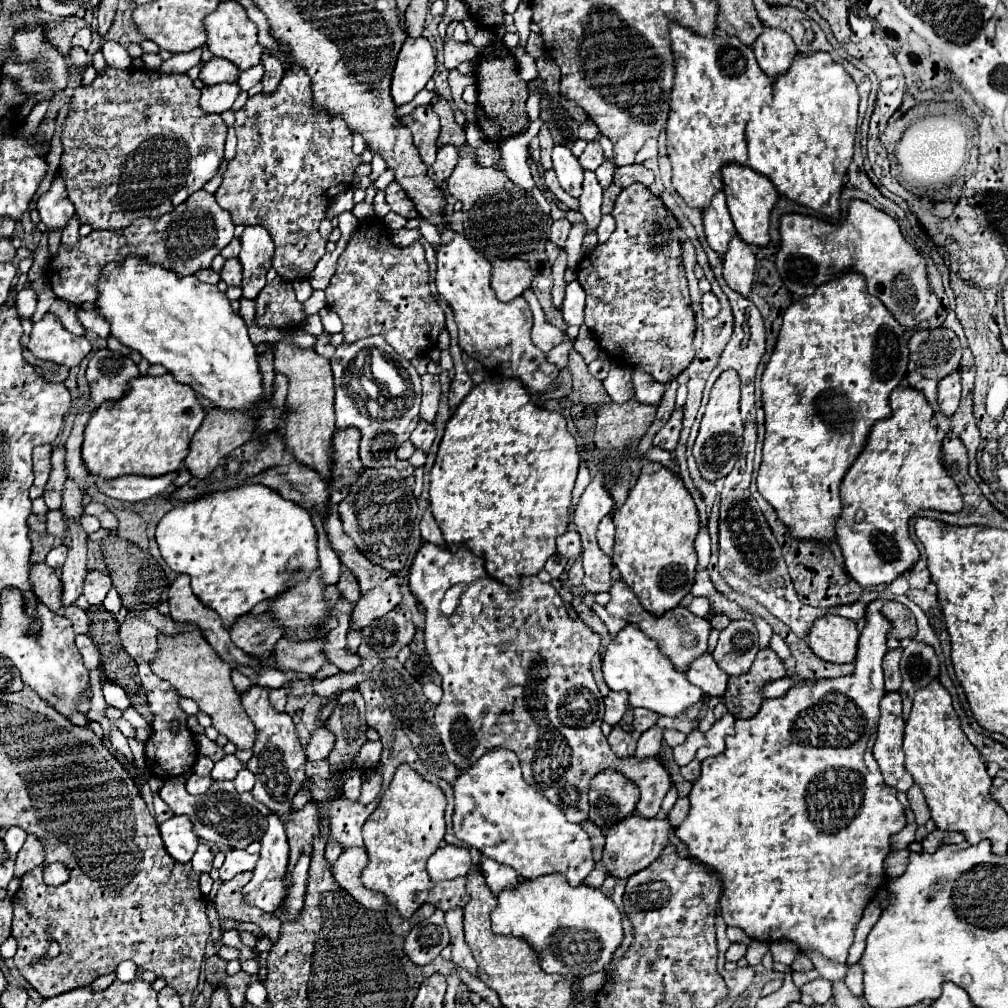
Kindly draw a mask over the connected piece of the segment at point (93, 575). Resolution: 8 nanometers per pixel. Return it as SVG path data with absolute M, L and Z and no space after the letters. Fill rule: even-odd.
M90 570L84 580L84 596L90 602L90 606L100 606L106 592L110 590L110 586L112 586L112 582L110 582L108 572Z

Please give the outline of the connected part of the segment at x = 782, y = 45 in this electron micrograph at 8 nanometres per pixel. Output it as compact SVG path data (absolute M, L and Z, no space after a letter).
M764 26L762 34L752 44L760 68L774 80L780 72L786 72L792 56L796 56L794 40L780 28Z

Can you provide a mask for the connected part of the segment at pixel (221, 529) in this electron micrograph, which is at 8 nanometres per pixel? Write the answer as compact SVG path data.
M246 484L228 492L212 492L184 506L172 508L156 528L156 542L166 564L192 578L192 592L212 608L226 628L236 616L250 612L258 602L276 598L306 580L318 568L318 536L306 508L284 500L276 490L262 484Z

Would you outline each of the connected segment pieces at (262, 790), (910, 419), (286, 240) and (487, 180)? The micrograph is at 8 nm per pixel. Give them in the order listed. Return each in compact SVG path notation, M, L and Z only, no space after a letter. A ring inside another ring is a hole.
M254 684L246 692L240 694L242 706L258 730L258 740L256 740L254 750L252 750L254 754L248 762L248 770L254 772L254 776L256 776L252 796L256 800L260 800L262 804L266 804L272 812L284 816L290 812L292 798L300 790L300 786L306 778L306 774L304 774L306 756L302 752L300 740L296 736L292 716L288 712L276 712L268 700L268 692L270 692L268 688Z
M898 386L890 394L892 416L878 420L872 424L868 440L848 468L840 482L840 498L842 498L842 512L836 518L836 542L844 556L844 566L850 578L854 578L860 586L874 586L874 584L890 584L896 576L910 570L920 554L916 544L910 540L908 534L908 520L918 510L940 510L940 512L956 512L962 508L962 496L954 480L942 466L940 458L940 442L936 440L936 428L932 426L934 410L924 398L924 394L912 386ZM858 510L864 510L864 520L856 524L854 516Z
M292 64L286 70L280 88L272 96L256 94L248 98L248 102L234 116L238 148L236 156L228 162L224 180L214 196L218 204L232 214L234 224L264 226L270 232L276 244L274 270L278 276L286 280L308 278L316 262L326 252L326 240L318 234L326 206L336 194L344 192L352 184L354 168L362 162L362 158L356 158L352 152L352 132L344 128L344 120L324 120L324 116L316 116L316 112L312 112L310 80L298 64Z
M466 148L460 150L458 164L450 178L446 180L446 192L458 198L464 204L464 236L468 242L490 262L500 258L522 258L530 262L534 270L532 290L536 292L542 310L546 314L548 324L556 328L564 328L564 318L560 310L554 308L550 290L552 290L552 276L550 276L550 262L546 258L544 246L548 242L548 224L550 216L542 214L540 206L534 202L530 192L516 186L502 170L482 166L472 152Z

